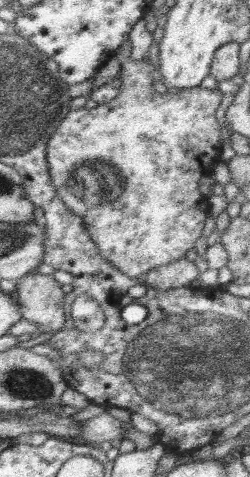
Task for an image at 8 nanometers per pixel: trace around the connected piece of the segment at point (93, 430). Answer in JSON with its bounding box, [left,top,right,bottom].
[81,412,125,445]

